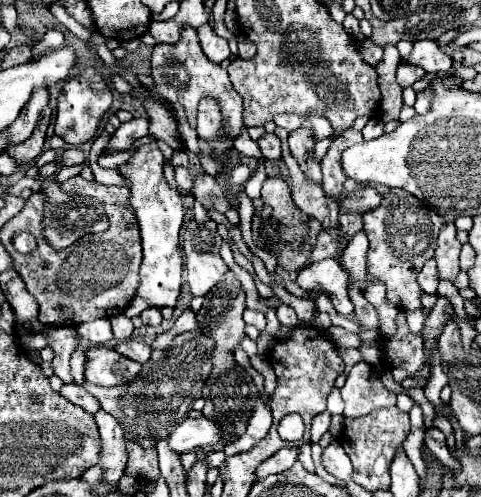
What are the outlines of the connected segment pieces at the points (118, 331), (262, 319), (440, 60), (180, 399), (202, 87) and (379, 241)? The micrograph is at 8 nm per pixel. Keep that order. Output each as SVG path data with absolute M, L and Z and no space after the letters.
M117 314L111 318L111 326L113 326L113 336L115 340L125 340L133 334L133 322L125 316L125 314Z
M245 309L243 319L247 325L253 325L258 330L263 331L266 327L267 320L263 312Z
M421 40L413 44L413 52L405 58L411 64L421 66L425 72L429 74L445 74L451 70L453 60L451 56L447 56L437 42L433 40Z
M183 332L175 336L165 350L153 350L151 360L143 364L143 370L133 382L117 388L101 388L89 382L83 382L83 386L99 400L101 408L123 426L127 440L155 448L157 442L167 438L177 422L187 416L193 400L201 396L201 384L211 368L211 352L213 342L207 336L201 336L201 332Z
M185 28L183 30L183 36L179 40L179 44L157 44L155 50L153 50L153 58L151 58L151 64L153 64L153 86L149 88L149 92L161 96L163 100L167 100L169 104L181 104L185 108L185 114L187 114L187 122L191 128L195 128L195 120L197 120L197 104L201 102L201 98L209 96L213 100L217 100L219 108L221 108L221 116L223 116L223 128L227 130L227 136L229 140L235 140L239 136L239 132L245 128L243 124L243 100L241 96L233 90L231 82L229 82L229 76L227 72L211 62L203 50L201 50L201 44L199 44L199 38L197 38L197 32L193 28Z
M405 190L383 194L383 204L373 212L363 214L363 228L369 236L367 272L387 284L387 296L399 310L425 310L421 304L423 292L415 278L423 264L433 258L441 226L443 218Z

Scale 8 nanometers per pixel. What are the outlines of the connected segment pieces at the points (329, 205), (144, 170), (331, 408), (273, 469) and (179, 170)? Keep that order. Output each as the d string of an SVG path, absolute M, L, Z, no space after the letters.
M277 127L274 132L281 141L282 159L285 160L289 174L291 174L291 186L293 186L293 202L311 218L319 220L323 226L323 232L327 232L333 240L341 244L341 248L347 248L349 236L337 228L337 216L339 216L339 206L329 200L319 184L305 184L301 180L301 168L297 168L297 162L293 156L289 156L287 143L288 132Z
M145 144L139 150L135 150L135 156L119 166L119 174L129 180L129 208L133 210L139 232L143 240L143 264L139 270L139 288L137 294L143 296L151 306L173 306L177 302L179 290L181 290L181 270L183 270L183 258L179 252L179 230L185 216L183 196L169 186L169 182L163 178L163 164L165 156L159 152L155 144Z
M333 388L329 398L327 398L327 412L331 412L331 414L341 414L343 412L343 400L341 400L341 394L339 394L337 388Z
M281 448L271 458L267 458L263 464L257 466L255 478L263 478L263 476L269 476L269 474L279 474L279 472L291 468L293 462L297 460L297 454L299 454L297 448Z
M177 166L175 168L175 180L177 180L177 186L183 192L189 192L193 188L193 174L185 166Z

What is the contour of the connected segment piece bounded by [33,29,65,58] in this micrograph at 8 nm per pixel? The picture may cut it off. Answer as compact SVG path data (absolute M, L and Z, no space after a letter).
M49 30L46 32L36 46L33 48L33 58L43 54L48 49L57 49L63 46L65 42L64 34L58 30Z

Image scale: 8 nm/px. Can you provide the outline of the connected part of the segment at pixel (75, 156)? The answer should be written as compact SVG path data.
M77 148L65 150L65 152L59 156L59 160L57 160L59 166L77 166L77 164L83 164L83 162L85 162L85 156L83 156L83 152L77 150Z

